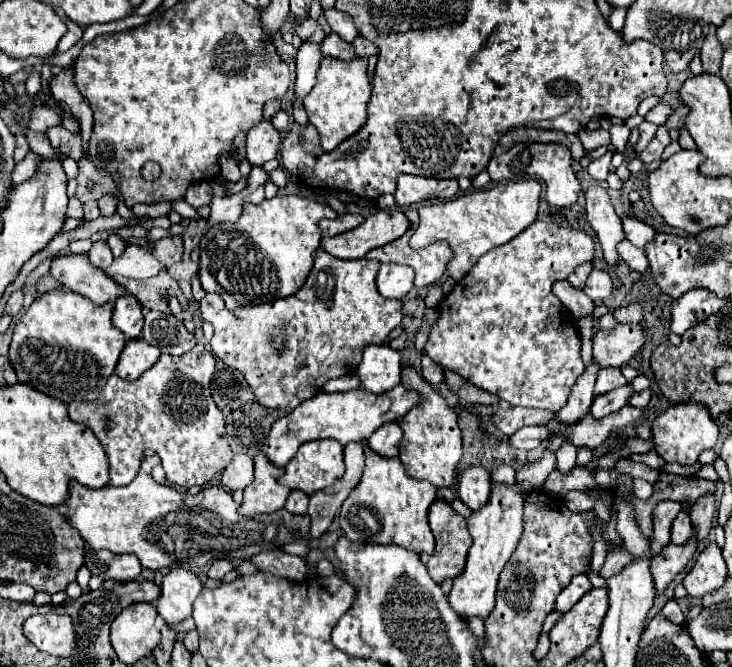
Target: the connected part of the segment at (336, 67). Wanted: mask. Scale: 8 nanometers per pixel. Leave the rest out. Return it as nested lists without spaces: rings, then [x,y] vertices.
[[[323,57],[315,87],[309,91],[305,103],[305,111],[309,121],[317,127],[321,135],[321,147],[325,151],[335,149],[341,141],[355,135],[363,123],[367,121],[367,101],[371,95],[371,83],[367,77],[367,57],[357,57],[351,61],[339,61],[331,57]]]

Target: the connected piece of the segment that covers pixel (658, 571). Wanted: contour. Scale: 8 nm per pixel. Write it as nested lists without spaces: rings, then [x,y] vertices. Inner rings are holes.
[[[693,535],[683,545],[669,543],[667,551],[661,551],[659,555],[653,557],[653,561],[651,561],[651,573],[653,573],[653,579],[655,579],[657,593],[665,591],[665,587],[675,579],[675,575],[685,569],[687,561],[693,559],[693,555],[697,551],[697,545],[699,545],[699,541]]]

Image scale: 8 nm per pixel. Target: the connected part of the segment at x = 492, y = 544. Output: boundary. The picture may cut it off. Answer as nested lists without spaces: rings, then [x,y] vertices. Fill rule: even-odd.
[[[493,485],[489,501],[479,511],[473,511],[467,519],[473,545],[467,555],[465,571],[453,579],[453,589],[449,593],[451,607],[465,619],[471,619],[473,615],[485,619],[495,607],[495,589],[499,573],[503,571],[509,557],[515,553],[515,547],[523,533],[523,503],[527,493],[529,491],[519,485]]]

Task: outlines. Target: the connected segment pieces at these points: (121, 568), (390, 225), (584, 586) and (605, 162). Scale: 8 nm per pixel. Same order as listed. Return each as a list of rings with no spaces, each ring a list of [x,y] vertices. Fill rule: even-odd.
[[[87,549],[85,565],[89,567],[91,575],[113,581],[135,581],[143,569],[135,555],[115,555],[107,549]]]
[[[403,211],[371,213],[359,227],[321,239],[321,249],[339,259],[361,259],[371,249],[399,239],[411,227]]]
[[[585,573],[575,575],[575,579],[571,579],[571,583],[559,593],[557,603],[555,603],[555,611],[567,613],[591,587],[593,585],[591,585],[591,581],[589,581],[589,577]]]
[[[607,151],[603,157],[593,159],[587,167],[589,175],[597,181],[605,181],[605,177],[611,173],[611,157],[613,157],[613,151]]]

